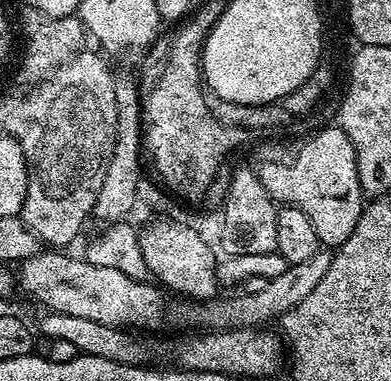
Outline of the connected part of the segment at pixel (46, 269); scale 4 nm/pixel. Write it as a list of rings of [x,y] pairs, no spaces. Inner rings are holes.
[[[41,250],[18,265],[18,287],[24,288],[33,299],[40,300],[44,309],[73,314],[76,318],[90,318],[92,322],[124,330],[155,330],[151,328],[171,319],[184,320],[191,330],[211,332],[227,332],[230,328],[258,328],[270,325],[270,320],[271,323],[278,321],[317,287],[317,282],[321,282],[322,276],[328,272],[332,258],[330,251],[321,250],[313,254],[309,262],[289,264],[281,278],[267,280],[264,288],[254,294],[220,295],[214,300],[179,298],[170,308],[162,287],[147,280],[134,280],[119,270],[95,266],[86,258],[78,260],[67,254],[63,250]]]

